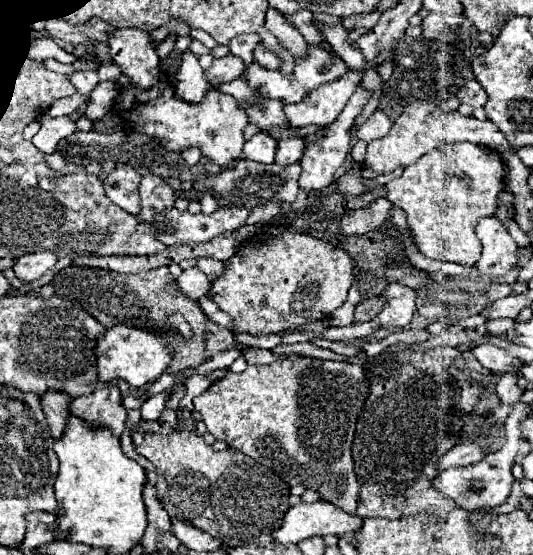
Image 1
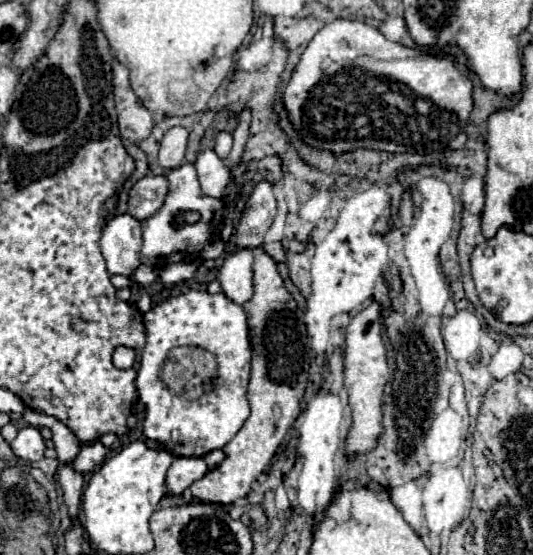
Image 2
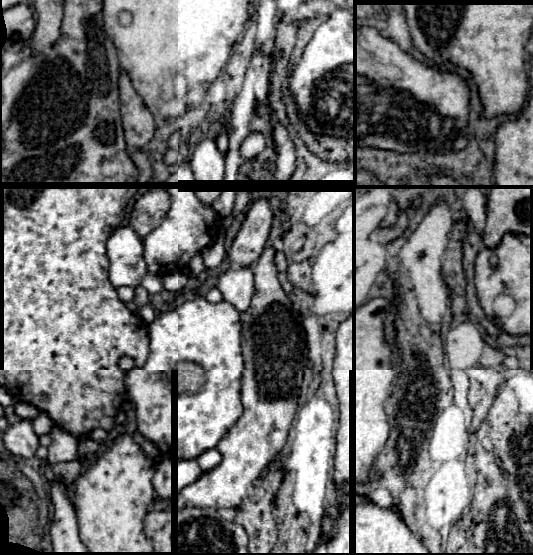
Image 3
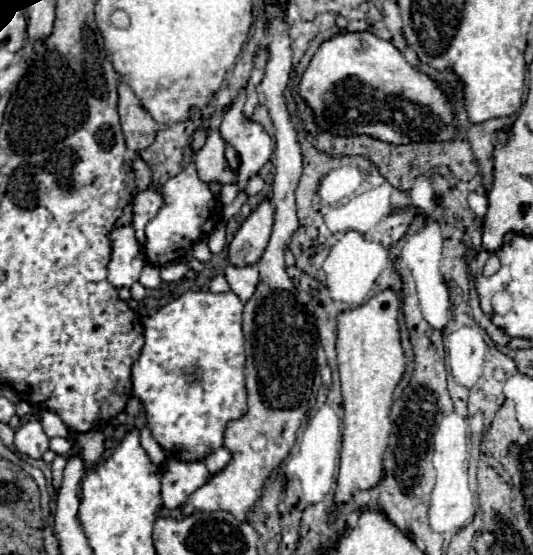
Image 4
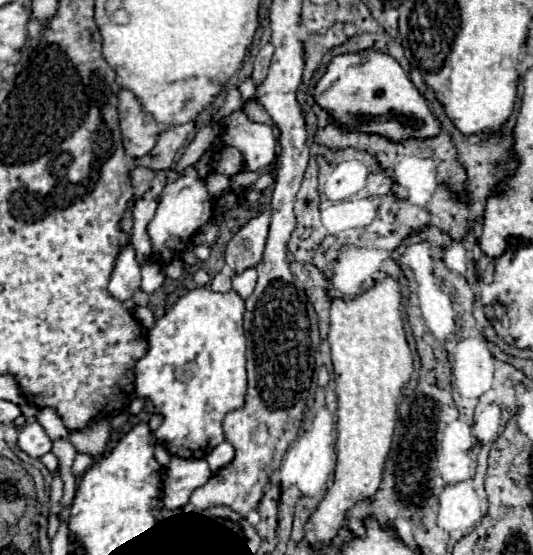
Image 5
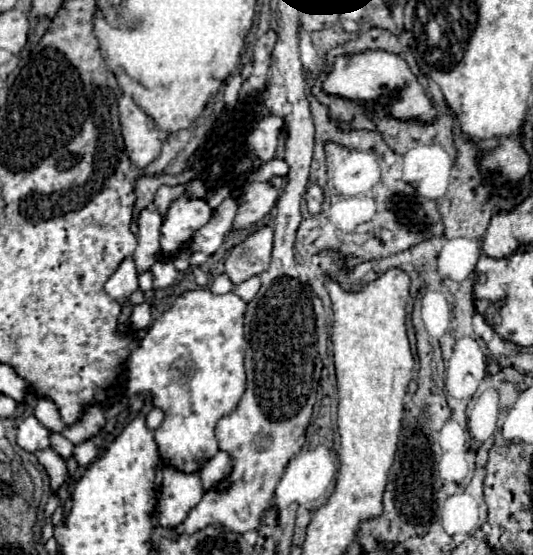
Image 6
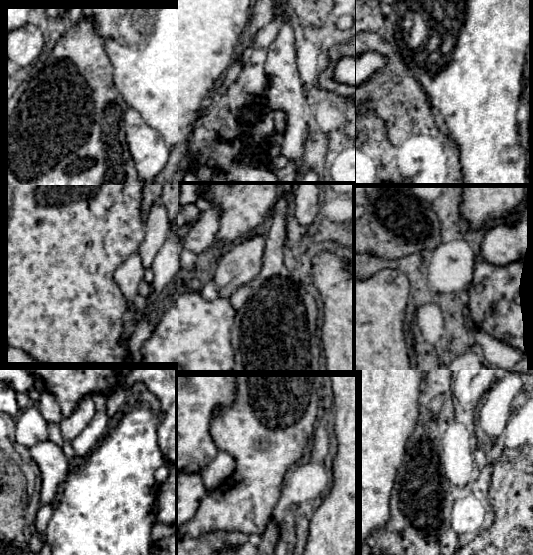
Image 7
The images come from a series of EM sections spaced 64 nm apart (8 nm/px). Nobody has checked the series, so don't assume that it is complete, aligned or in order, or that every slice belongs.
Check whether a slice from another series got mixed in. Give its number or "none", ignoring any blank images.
1

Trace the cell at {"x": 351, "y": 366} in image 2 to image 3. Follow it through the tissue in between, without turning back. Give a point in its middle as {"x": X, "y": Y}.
{"x": 362, "y": 362}

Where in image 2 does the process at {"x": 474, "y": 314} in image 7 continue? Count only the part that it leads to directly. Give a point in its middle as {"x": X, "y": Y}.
{"x": 520, "y": 273}

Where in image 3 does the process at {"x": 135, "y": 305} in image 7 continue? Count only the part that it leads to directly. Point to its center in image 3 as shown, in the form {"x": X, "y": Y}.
{"x": 125, "y": 249}

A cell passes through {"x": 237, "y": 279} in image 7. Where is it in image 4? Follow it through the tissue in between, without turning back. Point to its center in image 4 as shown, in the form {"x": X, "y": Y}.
{"x": 247, "y": 248}

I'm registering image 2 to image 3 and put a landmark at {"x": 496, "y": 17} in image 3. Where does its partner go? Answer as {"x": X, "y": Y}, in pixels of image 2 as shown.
{"x": 494, "y": 13}

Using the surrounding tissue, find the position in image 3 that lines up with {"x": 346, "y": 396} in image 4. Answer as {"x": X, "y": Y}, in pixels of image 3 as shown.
{"x": 338, "y": 393}

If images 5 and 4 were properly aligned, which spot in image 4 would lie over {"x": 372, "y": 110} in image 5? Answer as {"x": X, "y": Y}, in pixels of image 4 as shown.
{"x": 371, "y": 103}

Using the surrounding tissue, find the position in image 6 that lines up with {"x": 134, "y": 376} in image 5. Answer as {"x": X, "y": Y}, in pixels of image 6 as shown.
{"x": 128, "y": 373}

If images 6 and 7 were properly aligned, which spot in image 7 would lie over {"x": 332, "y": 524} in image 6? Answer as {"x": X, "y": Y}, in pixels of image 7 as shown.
{"x": 331, "y": 526}

